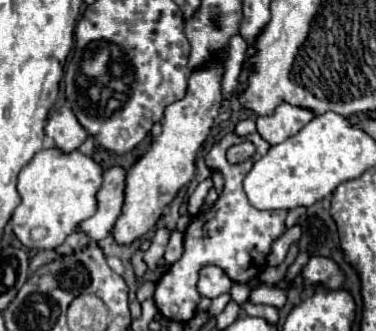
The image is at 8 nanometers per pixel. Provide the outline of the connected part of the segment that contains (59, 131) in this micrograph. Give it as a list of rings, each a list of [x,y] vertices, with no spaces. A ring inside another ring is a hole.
[[[58,108],[46,122],[46,136],[54,140],[54,148],[64,154],[78,150],[78,146],[88,138],[88,132],[80,126],[70,108]]]

